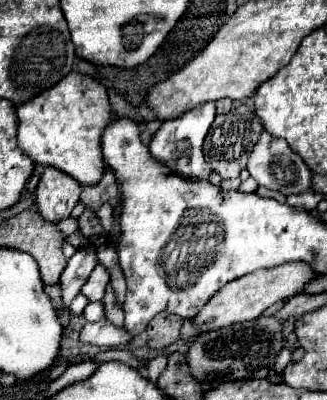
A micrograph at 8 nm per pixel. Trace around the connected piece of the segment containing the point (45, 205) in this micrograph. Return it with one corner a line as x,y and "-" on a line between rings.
46,166
34,192
38,212
44,220
58,222
68,218
80,200
80,184
58,168

